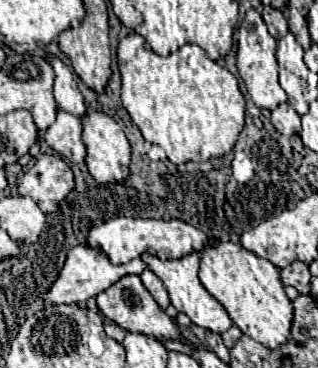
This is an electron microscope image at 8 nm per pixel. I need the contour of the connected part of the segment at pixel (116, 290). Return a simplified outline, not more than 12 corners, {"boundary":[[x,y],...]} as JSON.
{"boundary":[[139,276],[97,296],[105,318],[129,332],[187,342]]}

